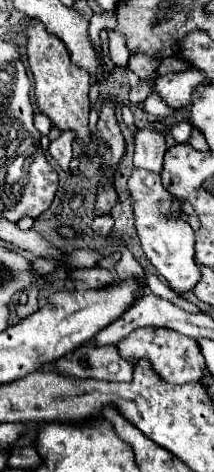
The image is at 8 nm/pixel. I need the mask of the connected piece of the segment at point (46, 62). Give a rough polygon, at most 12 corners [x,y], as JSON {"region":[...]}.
{"region":[[38,21],[26,31],[38,109],[88,141],[90,75]]}

